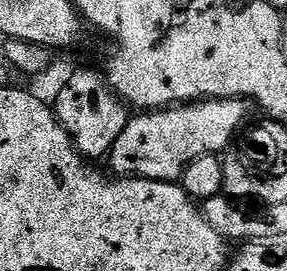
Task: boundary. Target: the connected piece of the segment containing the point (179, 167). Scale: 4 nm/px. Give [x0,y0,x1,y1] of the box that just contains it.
[106,100,248,181]

